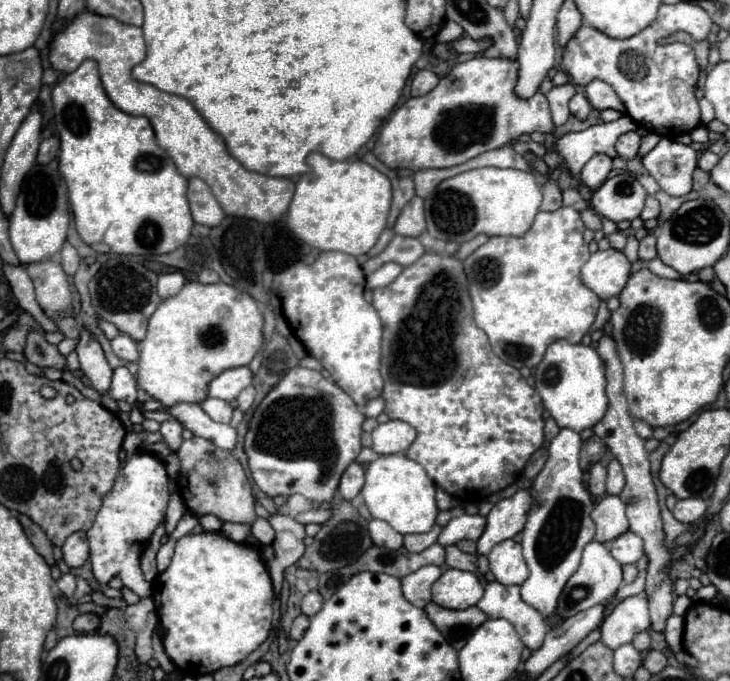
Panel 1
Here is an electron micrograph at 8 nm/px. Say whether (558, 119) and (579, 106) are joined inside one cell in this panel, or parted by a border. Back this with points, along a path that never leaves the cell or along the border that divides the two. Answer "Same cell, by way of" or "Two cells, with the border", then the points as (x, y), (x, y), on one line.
Two cells, with the border (572, 116), (572, 113), (569, 111), (569, 101), (573, 98), (573, 95), (575, 95), (575, 93), (578, 93), (580, 90)

